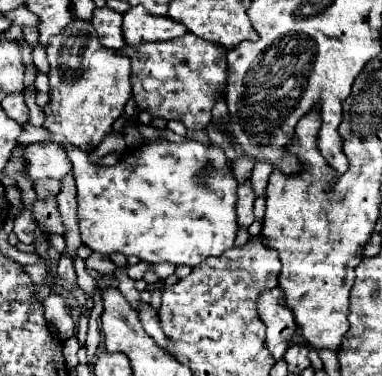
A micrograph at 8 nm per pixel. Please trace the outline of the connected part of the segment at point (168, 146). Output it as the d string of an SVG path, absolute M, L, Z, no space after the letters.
M185 139L183 143L171 141L143 141L141 145L127 147L121 159L111 165L89 163L87 153L72 145L65 146L67 157L73 163L77 183L77 217L83 243L101 255L123 253L135 255L147 263L173 263L173 265L199 265L211 255L221 255L231 249L239 229L237 223L237 179L227 165L225 151L213 143Z

